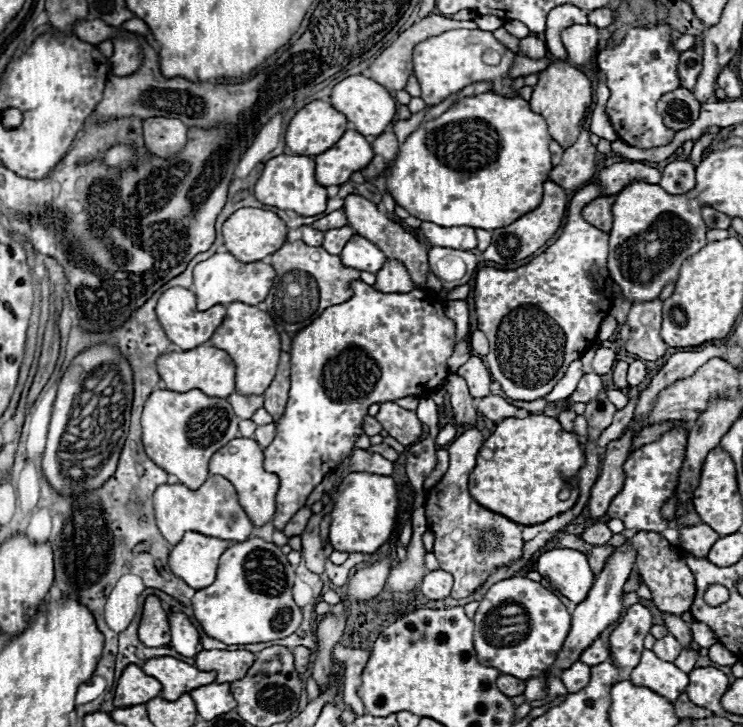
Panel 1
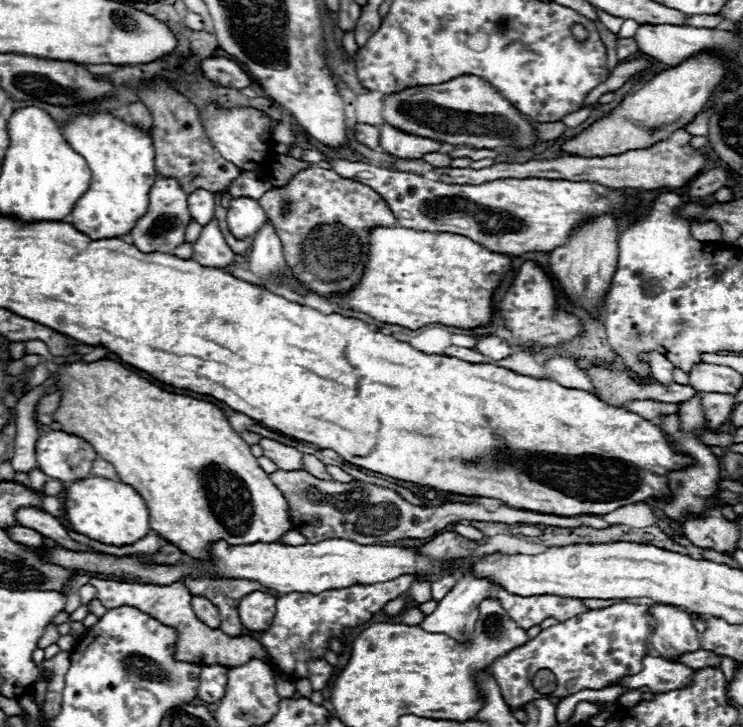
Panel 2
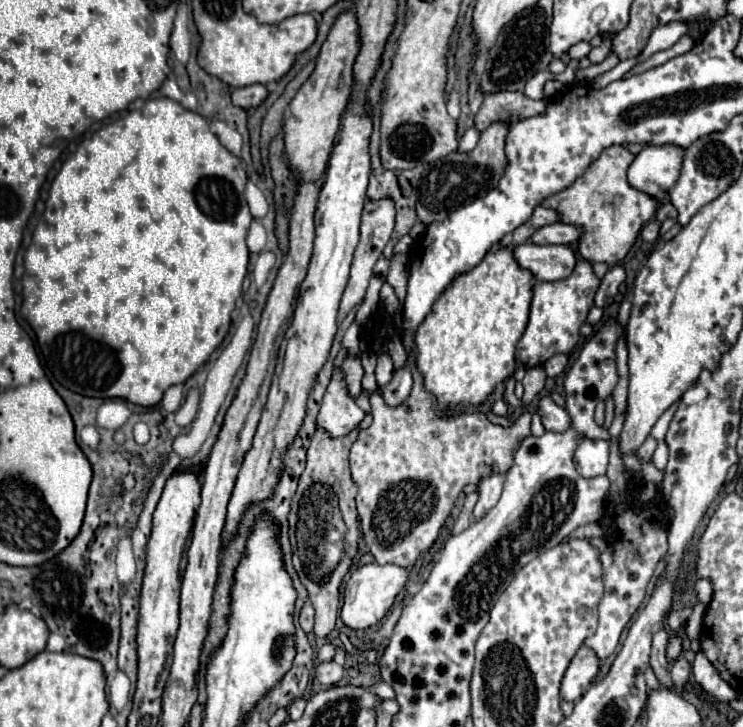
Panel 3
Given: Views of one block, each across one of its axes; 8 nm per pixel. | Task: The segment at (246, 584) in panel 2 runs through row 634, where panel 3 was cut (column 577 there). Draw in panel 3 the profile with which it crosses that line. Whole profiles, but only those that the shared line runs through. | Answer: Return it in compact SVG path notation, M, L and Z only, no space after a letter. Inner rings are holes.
M554 222L554 224L538 228L532 234L532 242L534 244L576 244L578 236L582 236L580 228L562 224L562 222Z

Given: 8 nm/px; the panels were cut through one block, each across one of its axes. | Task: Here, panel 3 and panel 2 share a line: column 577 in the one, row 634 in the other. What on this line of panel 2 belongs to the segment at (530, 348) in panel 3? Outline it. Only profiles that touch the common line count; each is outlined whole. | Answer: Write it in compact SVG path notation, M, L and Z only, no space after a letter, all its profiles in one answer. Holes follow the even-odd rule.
M404 574L400 578L378 582L372 586L348 586L348 588L334 588L324 590L320 594L302 594L290 592L278 598L276 602L276 616L272 626L266 634L258 636L258 642L268 650L274 668L290 678L308 678L308 660L322 660L330 638L340 638L344 628L362 626L364 622L372 620L372 616L382 610L382 606L400 594L404 594L410 584L414 582L412 574Z

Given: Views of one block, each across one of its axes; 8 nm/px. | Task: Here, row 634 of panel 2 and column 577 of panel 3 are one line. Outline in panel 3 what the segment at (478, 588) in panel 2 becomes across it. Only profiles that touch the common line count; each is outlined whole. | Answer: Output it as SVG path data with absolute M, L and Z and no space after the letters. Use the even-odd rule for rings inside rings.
M584 440L574 454L578 474L584 478L606 474L608 450L610 450L608 440Z

